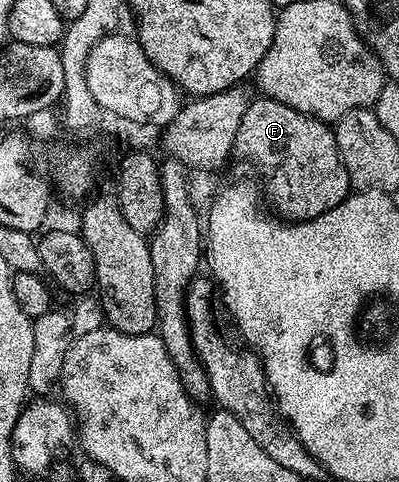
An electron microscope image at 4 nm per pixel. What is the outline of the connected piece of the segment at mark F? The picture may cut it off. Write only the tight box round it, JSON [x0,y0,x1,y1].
[233,98,352,221]

